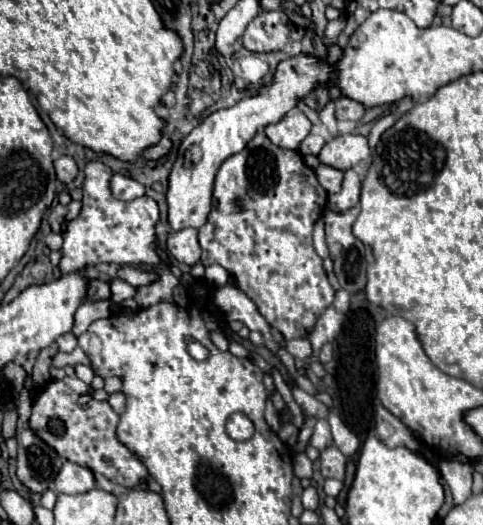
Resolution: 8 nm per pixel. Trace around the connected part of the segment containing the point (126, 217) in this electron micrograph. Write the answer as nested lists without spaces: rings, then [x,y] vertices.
[[[89,162],[85,166],[85,182],[83,182],[83,210],[81,214],[69,222],[67,232],[63,234],[63,256],[59,262],[59,270],[63,274],[83,270],[85,266],[95,266],[101,262],[115,262],[119,266],[137,266],[151,264],[157,266],[161,260],[155,252],[155,222],[159,220],[157,202],[149,196],[141,196],[131,202],[123,202],[113,198],[109,182],[111,168],[101,162]]]

